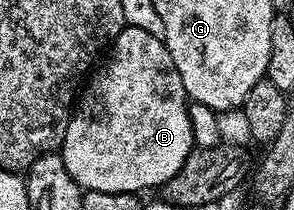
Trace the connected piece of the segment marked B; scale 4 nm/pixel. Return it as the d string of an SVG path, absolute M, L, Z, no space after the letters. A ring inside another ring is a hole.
M124 26L108 47L108 54L109 59L96 67L97 75L95 70L88 79L89 87L87 82L72 111L59 151L61 159L82 191L137 194L152 186L160 188L183 168L187 156L195 148L189 119L191 102L183 88L183 80L179 80L179 68L175 68L175 60L171 60L171 52L162 39L134 26Z

